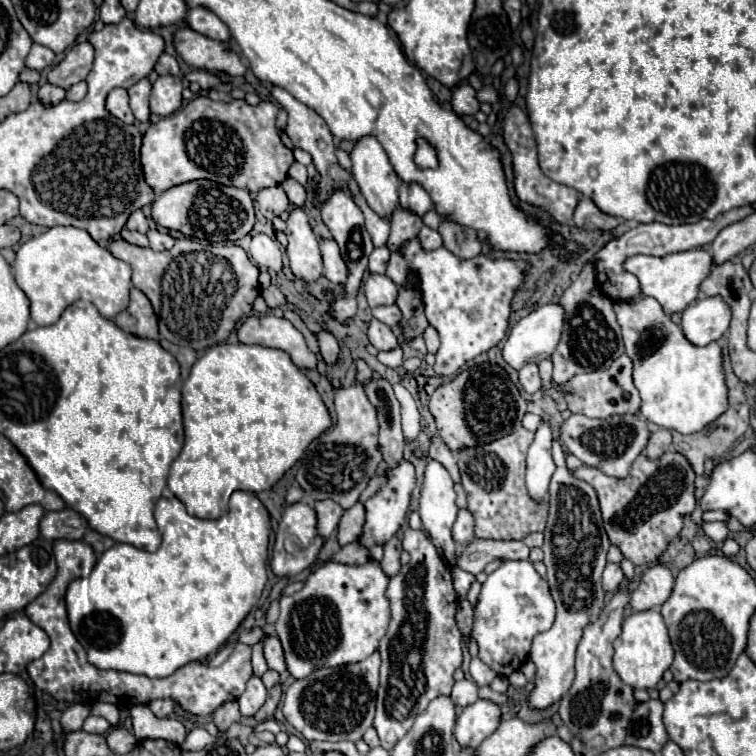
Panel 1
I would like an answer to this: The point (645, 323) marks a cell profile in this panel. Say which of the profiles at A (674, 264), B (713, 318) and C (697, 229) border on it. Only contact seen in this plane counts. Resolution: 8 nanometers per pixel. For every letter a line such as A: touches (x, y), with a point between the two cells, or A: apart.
A: touches (657, 301)
B: touches (693, 343)
C: touches (625, 301)

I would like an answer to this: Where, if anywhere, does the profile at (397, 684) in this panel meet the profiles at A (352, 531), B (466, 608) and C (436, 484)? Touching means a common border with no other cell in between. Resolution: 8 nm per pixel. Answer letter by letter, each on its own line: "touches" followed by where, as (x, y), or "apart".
A: apart
B: touches (457, 622)
C: touches (436, 548)

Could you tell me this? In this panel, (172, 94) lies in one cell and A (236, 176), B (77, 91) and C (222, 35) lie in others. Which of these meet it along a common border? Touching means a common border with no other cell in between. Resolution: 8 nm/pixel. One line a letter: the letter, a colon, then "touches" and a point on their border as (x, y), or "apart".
A: touches (173, 112)
B: apart
C: apart

